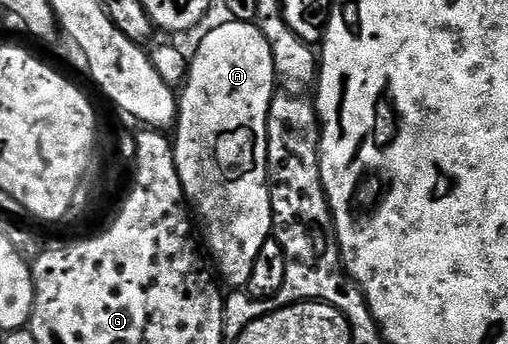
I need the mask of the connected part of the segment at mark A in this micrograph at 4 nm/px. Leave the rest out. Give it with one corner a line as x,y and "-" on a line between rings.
226,19
223,25
218,25
215,29
210,29
206,33
206,38
198,45
194,57
189,58
186,71
186,82
180,86
181,92
177,94
178,99
178,119
172,129
172,144
174,147
174,162
176,171
180,175
182,190
186,196
189,208
193,216
202,224
202,233
206,236
206,245
210,248
209,260
214,260
213,268
217,276
230,284
230,287
245,287
248,279
252,279
252,266
256,264
256,255
260,255
260,247
271,240
274,232
274,216
272,215
272,203
270,202
270,183
266,175
266,164
268,163
268,111
276,92
276,74
273,63
272,49
268,41
258,29
257,25
248,21
236,21

